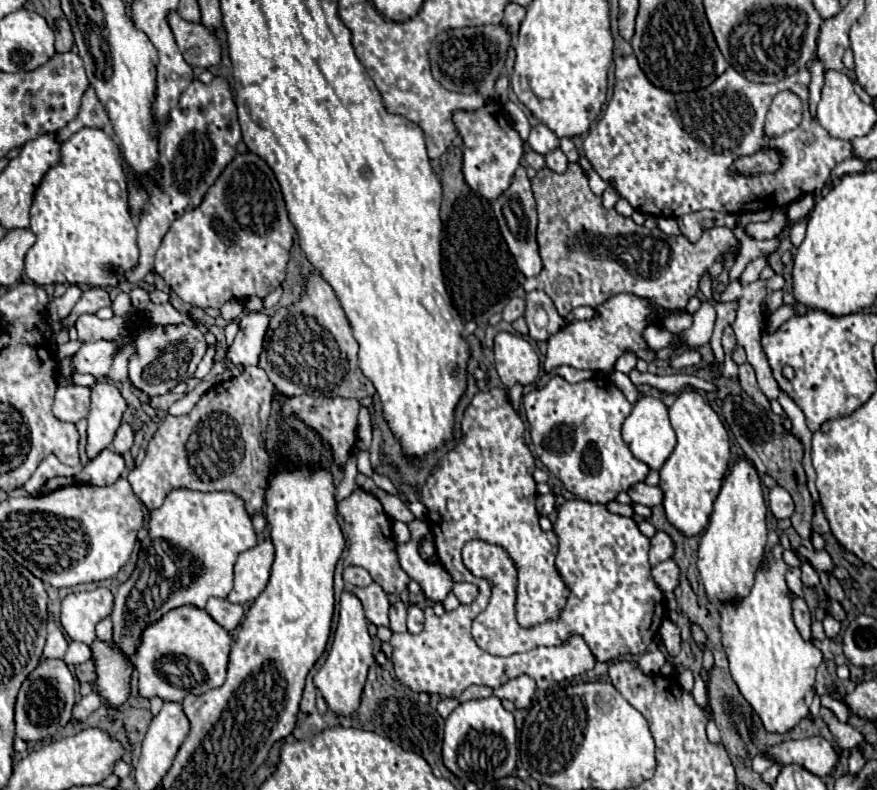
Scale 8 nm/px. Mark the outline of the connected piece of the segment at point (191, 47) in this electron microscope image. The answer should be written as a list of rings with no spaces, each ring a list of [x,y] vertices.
[[[178,12],[168,14],[168,24],[174,32],[176,44],[190,66],[210,68],[220,62],[220,42],[218,36],[212,34],[202,24],[192,24],[180,18]]]

